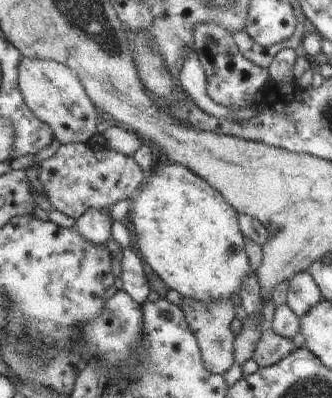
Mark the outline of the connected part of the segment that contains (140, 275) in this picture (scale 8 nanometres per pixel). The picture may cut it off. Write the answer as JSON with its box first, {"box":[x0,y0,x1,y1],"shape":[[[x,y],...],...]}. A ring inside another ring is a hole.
{"box":[120,248,152,306],"shape":[[[124,248],[120,277],[123,282],[123,291],[130,294],[138,304],[143,306],[152,290],[150,290],[150,284],[146,279],[146,272],[144,272],[144,264],[142,263],[140,256],[132,248]]]}

